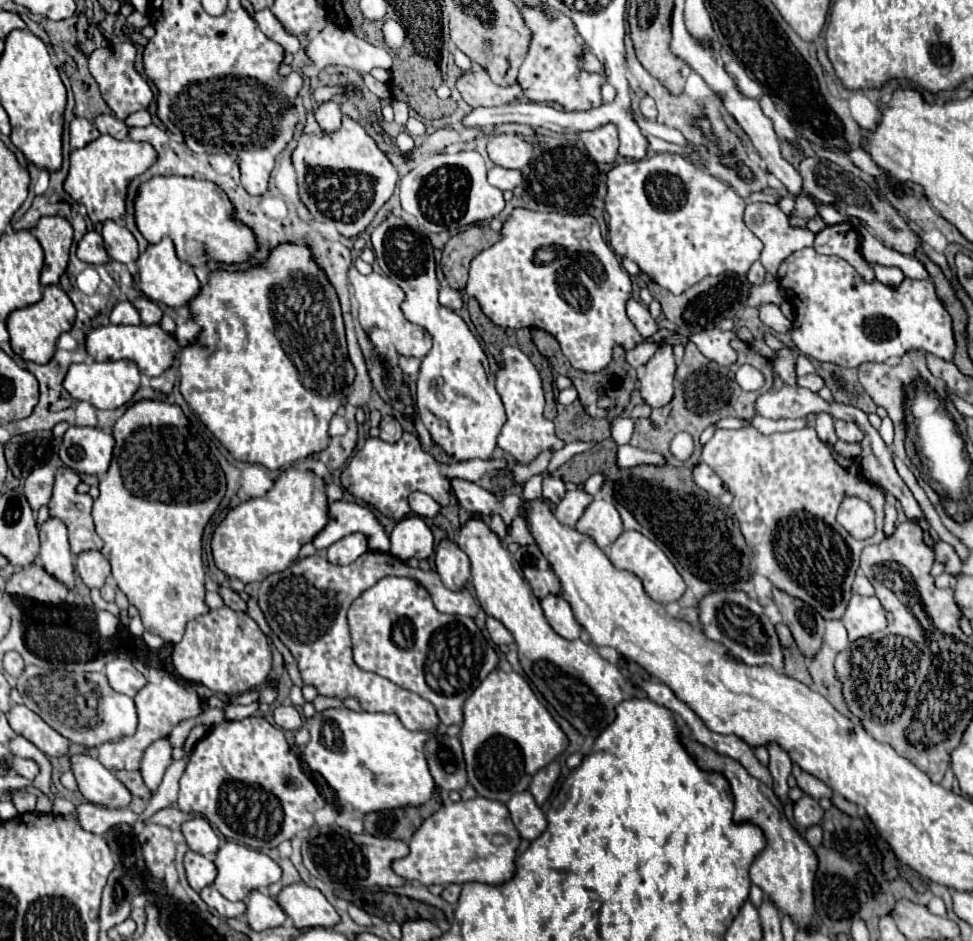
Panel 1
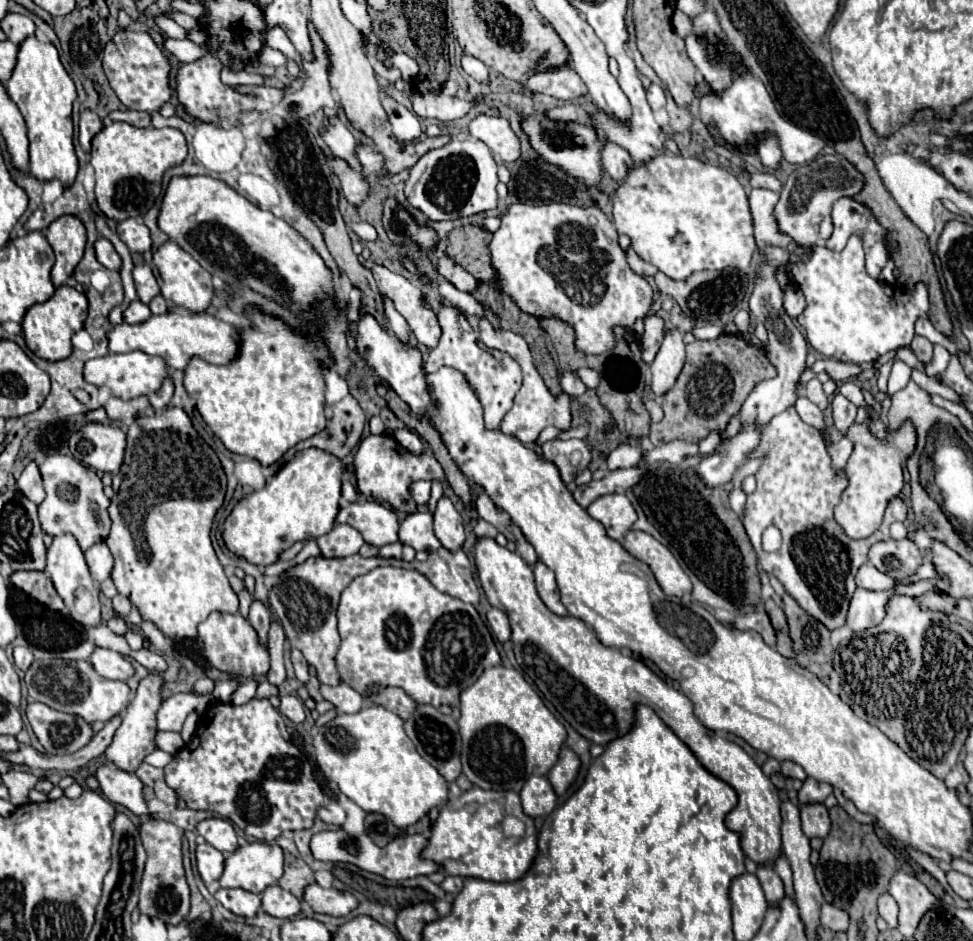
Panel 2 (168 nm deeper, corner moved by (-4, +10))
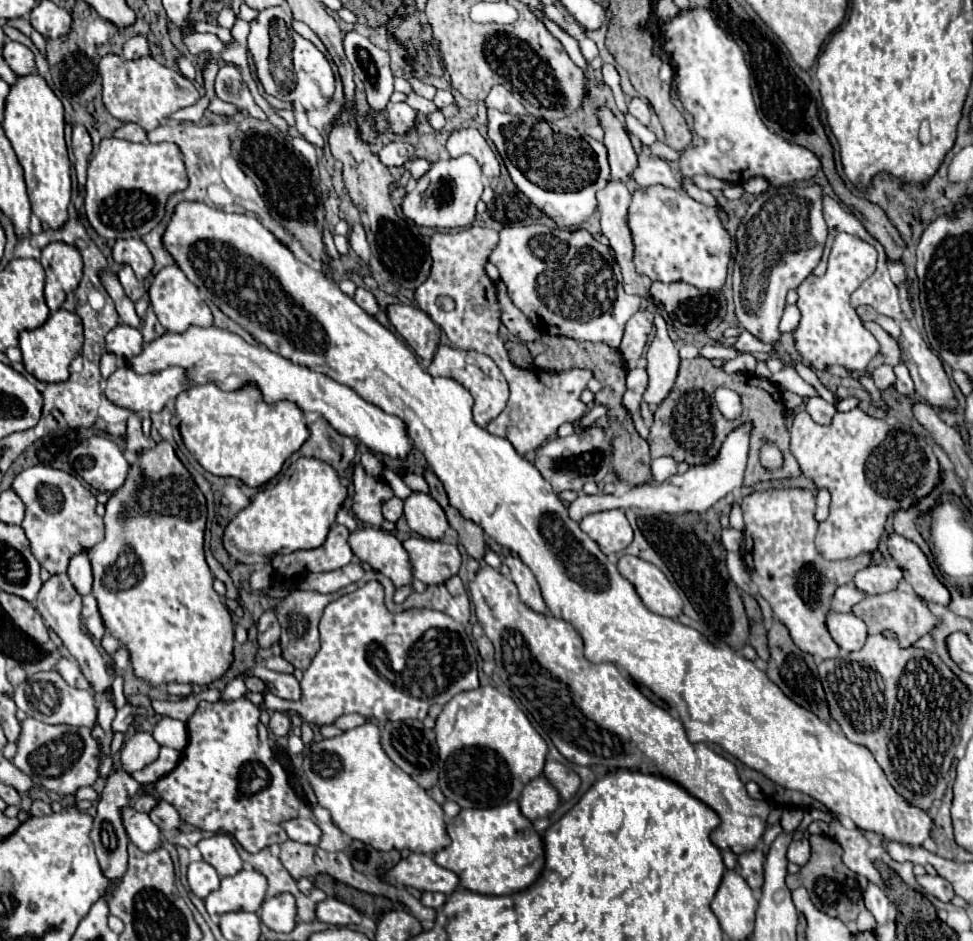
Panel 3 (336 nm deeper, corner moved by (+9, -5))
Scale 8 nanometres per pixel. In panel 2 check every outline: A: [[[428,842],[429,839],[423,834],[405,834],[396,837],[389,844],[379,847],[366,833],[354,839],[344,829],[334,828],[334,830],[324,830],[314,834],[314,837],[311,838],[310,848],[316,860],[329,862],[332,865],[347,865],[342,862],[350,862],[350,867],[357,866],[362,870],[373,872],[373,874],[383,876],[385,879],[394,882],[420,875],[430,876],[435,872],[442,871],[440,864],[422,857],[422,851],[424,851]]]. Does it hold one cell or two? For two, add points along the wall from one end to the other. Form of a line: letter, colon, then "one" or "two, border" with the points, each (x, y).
A: one

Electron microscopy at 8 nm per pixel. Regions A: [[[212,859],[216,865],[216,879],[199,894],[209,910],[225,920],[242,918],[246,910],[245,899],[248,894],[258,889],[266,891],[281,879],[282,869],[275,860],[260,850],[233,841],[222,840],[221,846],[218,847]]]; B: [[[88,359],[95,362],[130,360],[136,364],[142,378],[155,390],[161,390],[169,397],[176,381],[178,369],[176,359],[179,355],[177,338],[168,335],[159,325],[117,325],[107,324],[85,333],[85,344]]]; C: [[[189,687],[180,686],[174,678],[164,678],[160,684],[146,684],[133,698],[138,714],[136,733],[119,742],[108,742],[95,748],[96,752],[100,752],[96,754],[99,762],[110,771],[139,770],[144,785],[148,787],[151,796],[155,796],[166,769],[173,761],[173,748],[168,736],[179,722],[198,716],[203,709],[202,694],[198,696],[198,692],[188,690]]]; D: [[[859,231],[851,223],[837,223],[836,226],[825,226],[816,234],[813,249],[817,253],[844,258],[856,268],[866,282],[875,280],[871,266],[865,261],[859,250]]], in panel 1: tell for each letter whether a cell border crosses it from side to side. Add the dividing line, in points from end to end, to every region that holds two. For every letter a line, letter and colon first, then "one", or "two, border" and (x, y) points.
A: two, border (210, 885), (228, 899), (244, 901)
B: two, border (175, 364), (170, 365), (158, 375), (150, 376), (147, 379)
C: two, border (167, 738), (157, 739), (143, 753), (138, 766), (139, 769)
D: one

